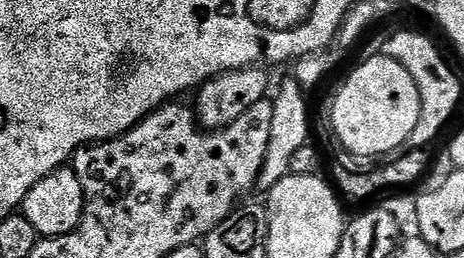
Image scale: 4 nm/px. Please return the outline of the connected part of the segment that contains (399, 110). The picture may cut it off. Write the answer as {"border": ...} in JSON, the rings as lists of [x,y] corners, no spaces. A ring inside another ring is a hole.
{"border":[[[375,56],[351,72],[350,79],[334,98],[330,122],[334,125],[337,145],[341,149],[347,150],[355,159],[378,160],[405,147],[420,119],[420,108],[420,94],[412,76],[408,76],[408,72],[404,72],[404,68],[396,64],[396,60]]]}

